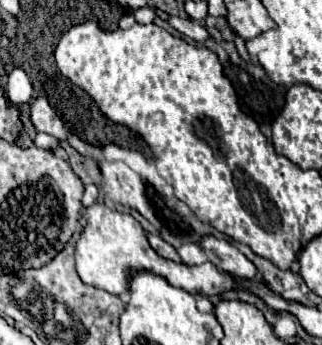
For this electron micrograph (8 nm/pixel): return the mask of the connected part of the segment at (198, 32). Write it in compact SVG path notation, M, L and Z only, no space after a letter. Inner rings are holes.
M171 16L171 18L169 18L169 24L171 24L177 32L181 32L181 34L185 34L185 36L193 38L195 42L205 42L205 40L209 38L207 28L205 28L205 26L201 26L201 24L197 24L197 22L193 22L193 20L189 20L189 18Z

